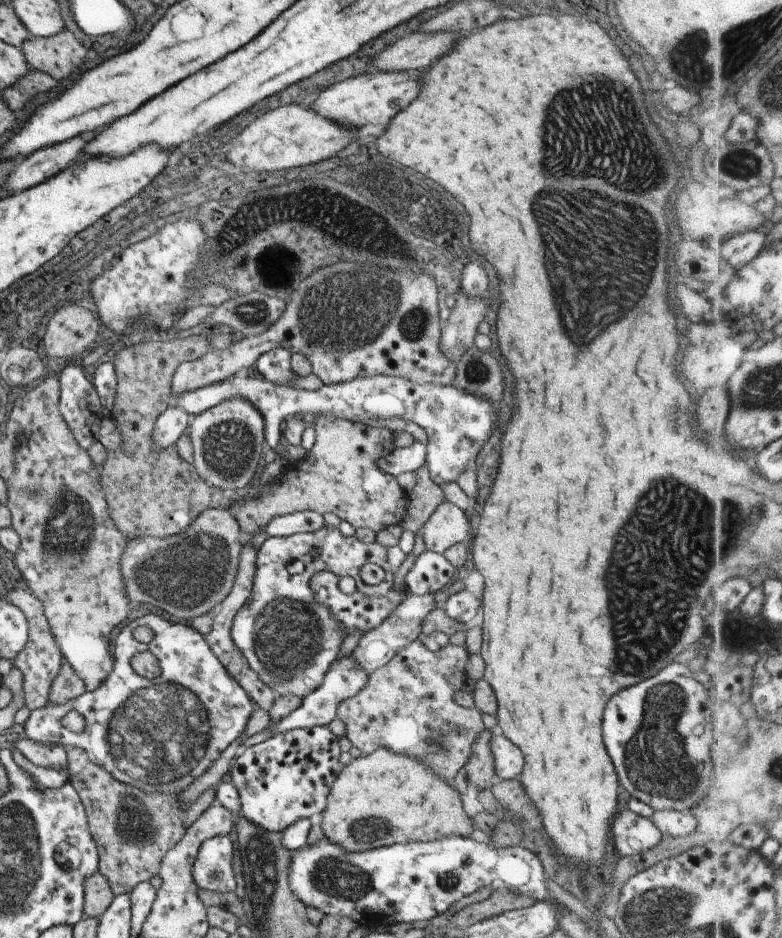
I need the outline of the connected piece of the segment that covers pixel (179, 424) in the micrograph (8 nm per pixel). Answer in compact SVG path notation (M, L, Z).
M170 405L158 418L153 428L153 446L157 451L178 444L189 426L188 413L182 408Z

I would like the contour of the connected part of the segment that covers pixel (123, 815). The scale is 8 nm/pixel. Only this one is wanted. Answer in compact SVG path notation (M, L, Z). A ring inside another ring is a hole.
M63 746L67 752L67 766L71 774L68 782L76 789L84 805L89 828L99 850L99 871L108 879L115 896L132 892L138 884L159 874L159 866L166 851L182 840L186 828L186 807L179 803L179 792L146 792L136 785L126 784L114 778L105 768L91 761L80 747Z

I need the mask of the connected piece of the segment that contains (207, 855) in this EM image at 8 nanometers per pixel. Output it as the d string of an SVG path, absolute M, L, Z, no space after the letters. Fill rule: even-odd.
M224 835L205 840L199 848L192 867L192 876L198 888L234 892L236 881L232 871L233 836Z

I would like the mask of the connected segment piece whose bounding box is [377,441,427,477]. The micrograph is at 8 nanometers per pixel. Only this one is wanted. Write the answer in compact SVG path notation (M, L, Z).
M418 441L408 448L397 448L377 460L378 466L388 474L397 477L406 471L416 471L425 464L426 445Z

